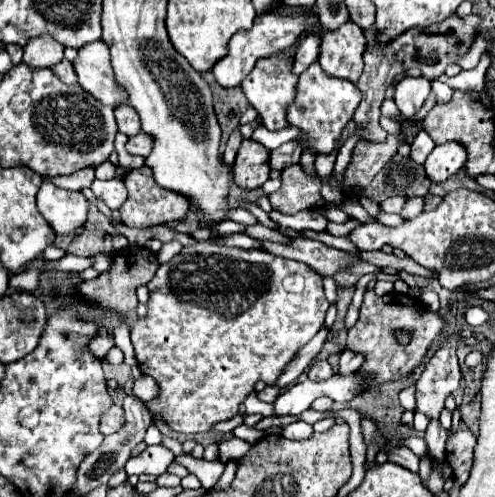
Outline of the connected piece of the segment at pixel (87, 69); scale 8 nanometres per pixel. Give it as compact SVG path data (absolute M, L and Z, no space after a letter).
M94 41L78 49L74 69L82 89L86 89L92 97L102 101L102 105L118 107L128 103L126 91L120 89L120 85L114 81L110 67L110 53L104 41Z

